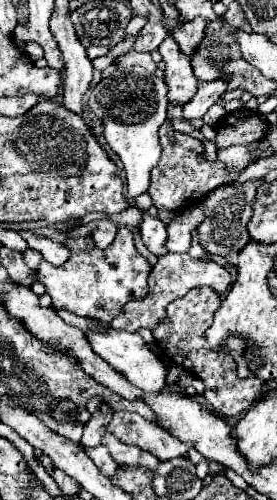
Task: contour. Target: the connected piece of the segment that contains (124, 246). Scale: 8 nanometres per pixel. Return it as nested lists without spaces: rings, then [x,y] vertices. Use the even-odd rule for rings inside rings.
[[[119,229],[107,249],[99,249],[91,237],[69,237],[63,245],[71,251],[71,257],[63,265],[55,267],[41,259],[37,269],[37,281],[41,281],[51,295],[53,309],[67,309],[79,317],[111,323],[125,303],[145,297],[151,265],[137,253],[133,235],[127,229]]]

